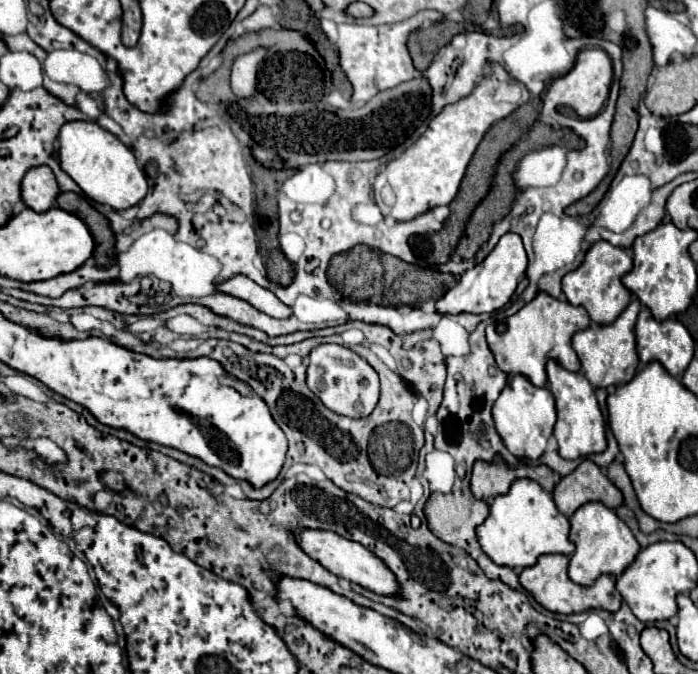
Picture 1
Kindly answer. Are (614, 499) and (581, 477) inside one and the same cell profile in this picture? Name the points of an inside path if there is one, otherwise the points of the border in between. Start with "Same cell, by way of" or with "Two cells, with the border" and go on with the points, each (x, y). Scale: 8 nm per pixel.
Same cell, by way of (596, 488)

